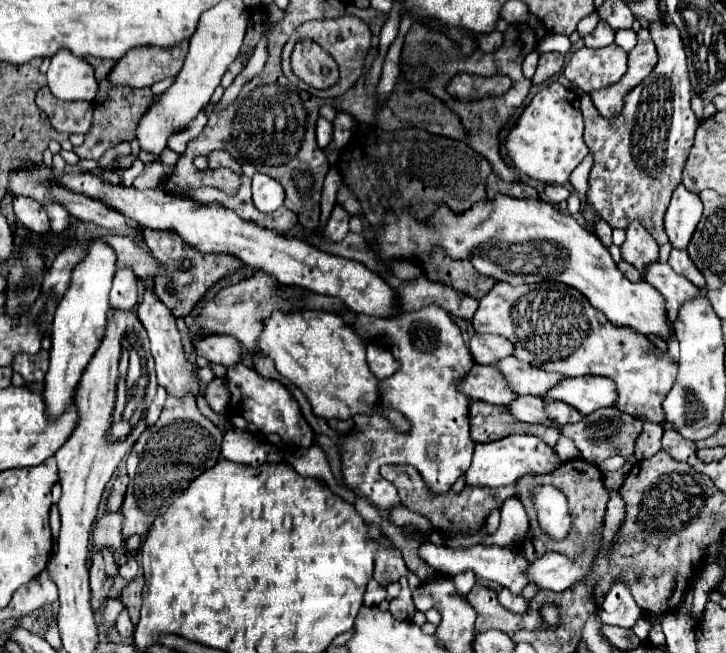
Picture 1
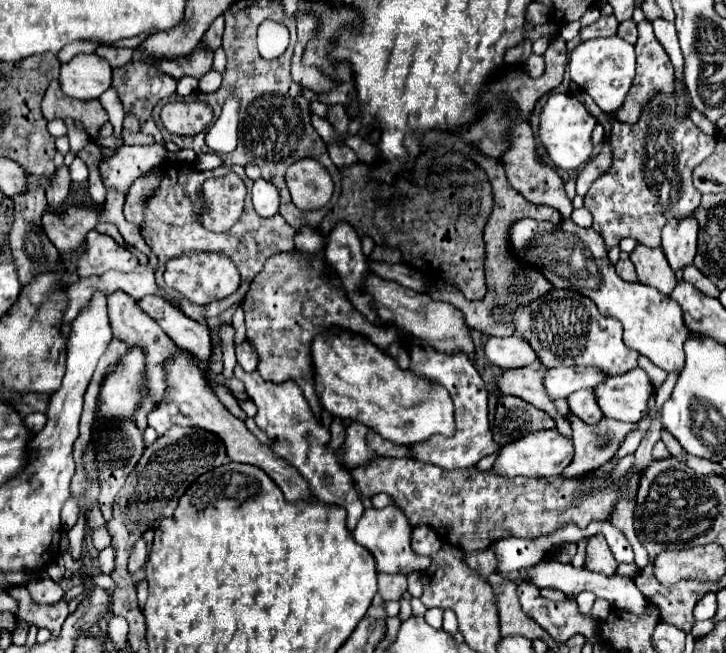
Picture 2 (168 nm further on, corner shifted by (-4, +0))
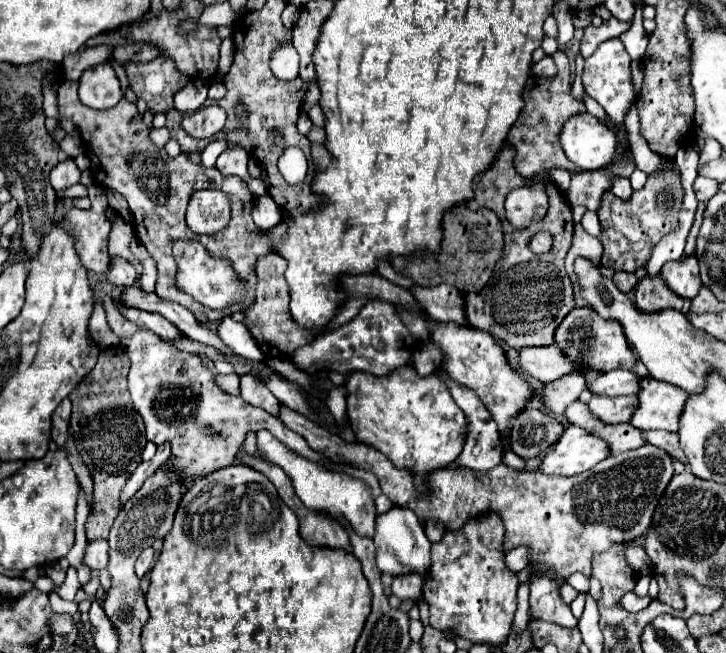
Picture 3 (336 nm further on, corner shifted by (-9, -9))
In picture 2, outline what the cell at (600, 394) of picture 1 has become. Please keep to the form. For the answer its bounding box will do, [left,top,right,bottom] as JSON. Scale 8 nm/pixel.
[596,367,652,423]

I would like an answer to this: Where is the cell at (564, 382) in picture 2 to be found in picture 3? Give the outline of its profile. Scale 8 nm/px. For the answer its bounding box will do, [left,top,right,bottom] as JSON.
[589,370,641,396]

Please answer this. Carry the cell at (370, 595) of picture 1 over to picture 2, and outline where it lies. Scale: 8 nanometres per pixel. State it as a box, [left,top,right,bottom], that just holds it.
[378,575,406,601]

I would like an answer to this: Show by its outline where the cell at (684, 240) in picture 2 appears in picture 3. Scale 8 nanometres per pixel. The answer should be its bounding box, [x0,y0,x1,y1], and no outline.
[661,256,703,300]

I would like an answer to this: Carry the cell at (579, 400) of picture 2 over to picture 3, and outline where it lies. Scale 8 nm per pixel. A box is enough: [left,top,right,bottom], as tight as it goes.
[589,396,637,424]

